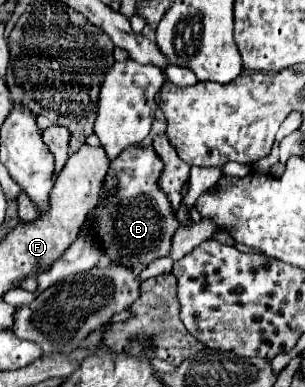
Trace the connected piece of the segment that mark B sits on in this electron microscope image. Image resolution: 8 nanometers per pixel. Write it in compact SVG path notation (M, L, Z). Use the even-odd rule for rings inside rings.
M133 146L125 150L117 160L113 160L109 174L105 178L103 190L117 186L117 194L109 200L99 200L93 214L97 216L95 230L103 242L105 252L113 262L135 266L149 264L165 254L171 248L171 236L177 230L179 222L171 212L171 204L165 194L157 186L157 178L161 174L161 160L153 148Z

